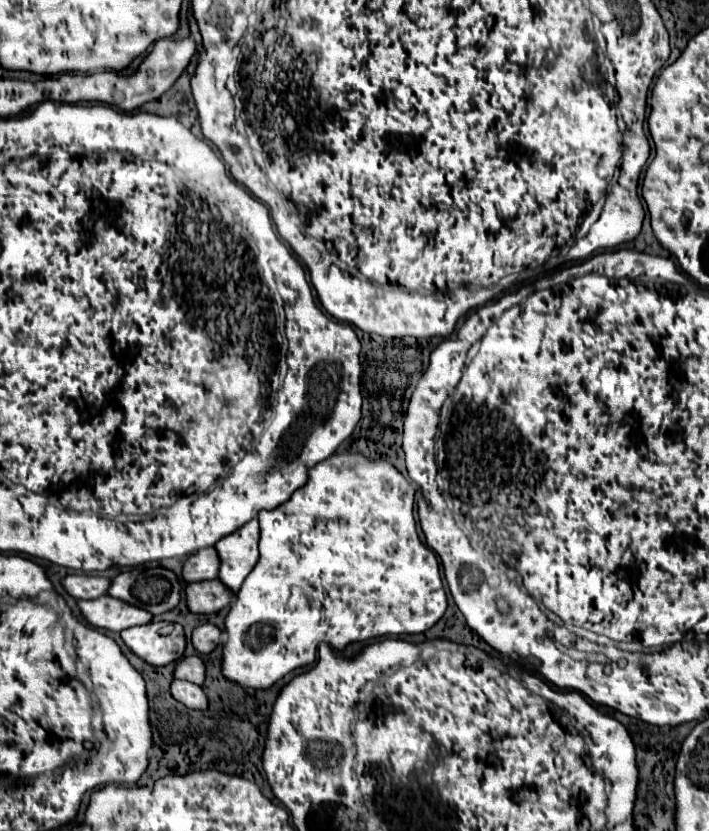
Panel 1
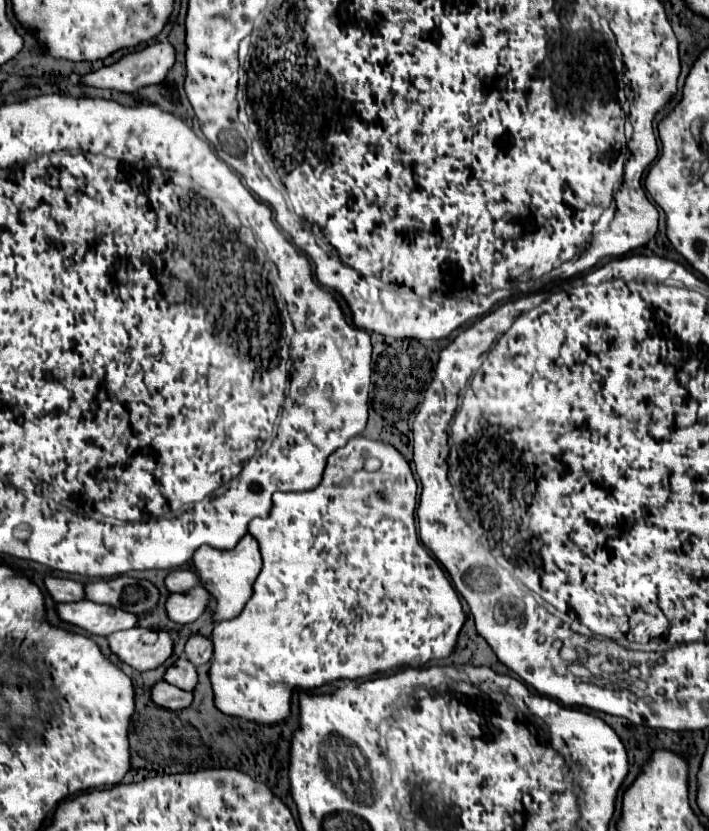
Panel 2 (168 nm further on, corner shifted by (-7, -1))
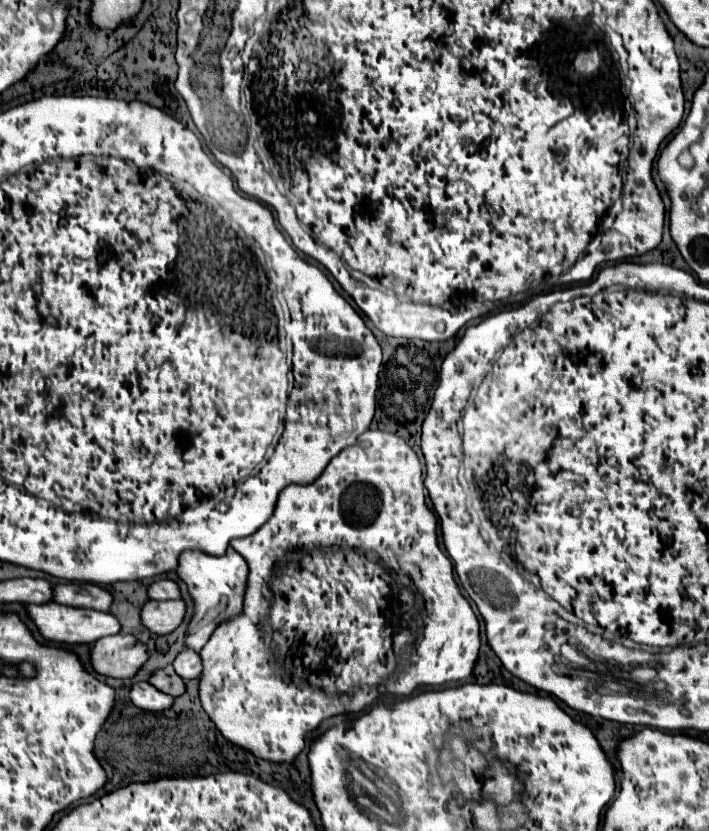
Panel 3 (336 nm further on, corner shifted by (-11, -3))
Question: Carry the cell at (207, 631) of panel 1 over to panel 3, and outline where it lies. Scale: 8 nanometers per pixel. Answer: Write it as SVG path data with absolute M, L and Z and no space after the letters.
M181 650L173 662L173 668L183 680L199 678L199 672L203 670L203 666L199 664L199 654L191 650Z

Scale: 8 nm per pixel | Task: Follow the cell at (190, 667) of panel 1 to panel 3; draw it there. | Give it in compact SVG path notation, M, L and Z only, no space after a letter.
M165 666L161 670L155 670L147 682L151 686L155 686L159 692L175 696L175 698L185 692L185 682L179 680L179 676L175 676L173 666Z

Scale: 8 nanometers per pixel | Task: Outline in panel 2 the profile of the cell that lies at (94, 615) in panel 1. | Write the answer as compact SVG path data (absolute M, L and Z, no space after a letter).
M91 600L57 604L57 612L63 622L75 624L97 636L109 636L119 630L129 630L139 622L139 618L127 610L119 610L107 604L95 604Z

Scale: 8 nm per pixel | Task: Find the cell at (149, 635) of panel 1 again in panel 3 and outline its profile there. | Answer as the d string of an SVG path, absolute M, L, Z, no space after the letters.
M131 634L99 638L89 650L93 670L111 678L133 678L147 662L147 656L147 646L137 642Z

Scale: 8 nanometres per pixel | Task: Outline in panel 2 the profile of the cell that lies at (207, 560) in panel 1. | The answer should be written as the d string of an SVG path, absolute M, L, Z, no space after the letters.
M173 570L169 572L169 576L165 578L165 584L169 588L169 592L187 592L193 586L201 584L201 578L197 574L197 570Z

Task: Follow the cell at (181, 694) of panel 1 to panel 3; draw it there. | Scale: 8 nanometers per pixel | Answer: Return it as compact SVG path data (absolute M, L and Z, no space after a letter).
M137 682L131 686L129 692L131 702L141 708L141 710L151 710L151 712L159 712L163 708L169 708L171 702L175 700L173 696L163 696L163 692L151 688L149 682Z

